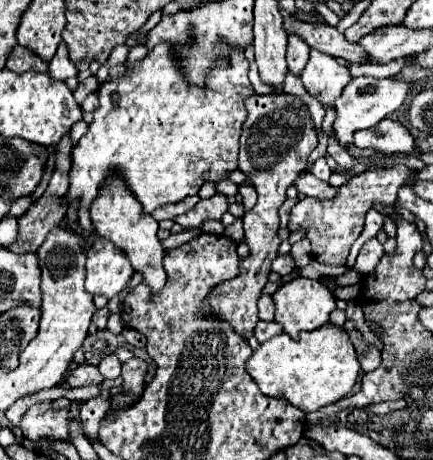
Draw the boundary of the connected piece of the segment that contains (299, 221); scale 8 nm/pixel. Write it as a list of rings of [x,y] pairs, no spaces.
[[[397,165],[393,169],[369,167],[361,175],[355,175],[347,185],[343,185],[339,189],[337,199],[329,199],[329,201],[321,201],[321,199],[313,199],[313,197],[301,199],[293,207],[293,211],[291,211],[289,229],[293,231],[297,227],[303,227],[307,231],[307,239],[313,245],[313,257],[319,263],[325,263],[325,265],[345,265],[353,241],[363,231],[365,211],[371,209],[375,201],[381,201],[385,205],[393,205],[395,199],[397,199],[397,189],[411,175],[413,175],[413,171],[403,167],[403,165]]]

